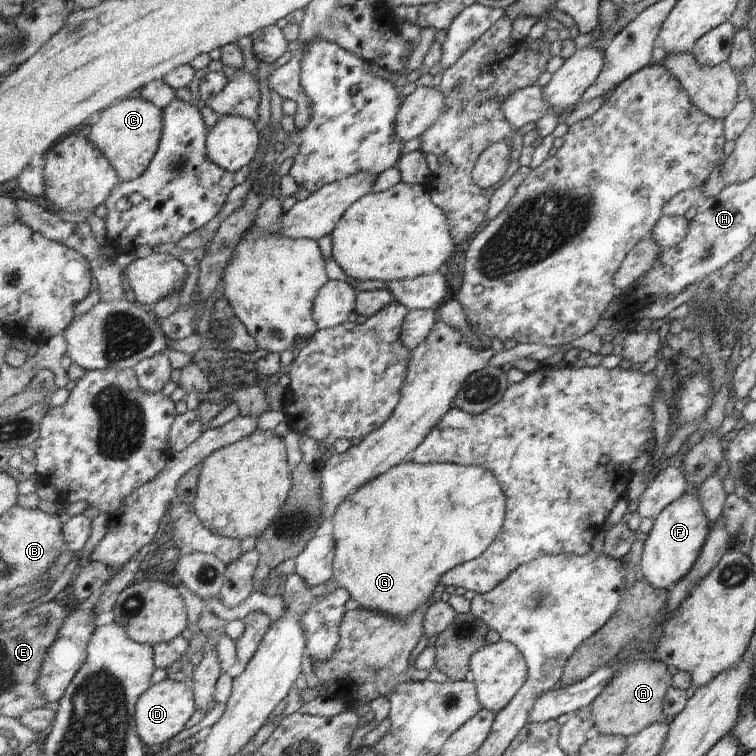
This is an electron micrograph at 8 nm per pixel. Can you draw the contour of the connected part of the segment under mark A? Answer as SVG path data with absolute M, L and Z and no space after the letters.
M641 659L625 665L609 681L609 684L599 693L591 704L591 721L595 731L604 735L632 736L639 734L653 723L663 721L664 700L673 684L673 675L663 661Z

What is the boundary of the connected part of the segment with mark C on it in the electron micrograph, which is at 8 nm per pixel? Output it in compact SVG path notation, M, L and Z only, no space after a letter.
M141 97L123 99L100 113L99 121L86 129L90 141L112 162L120 182L139 178L152 164L164 134L164 110Z

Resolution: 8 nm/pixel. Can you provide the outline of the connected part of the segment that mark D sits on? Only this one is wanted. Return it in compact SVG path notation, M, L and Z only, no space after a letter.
M167 676L166 679L151 685L145 694L139 697L134 714L137 732L148 748L159 744L165 745L167 740L185 730L196 709L196 697L192 687Z

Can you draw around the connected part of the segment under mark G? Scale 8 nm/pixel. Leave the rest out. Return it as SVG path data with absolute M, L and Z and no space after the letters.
M405 460L360 486L349 494L332 516L332 535L336 542L333 579L366 609L405 618L425 607L427 598L441 583L445 573L479 558L503 530L507 495L491 472L485 467L455 463L421 464Z

